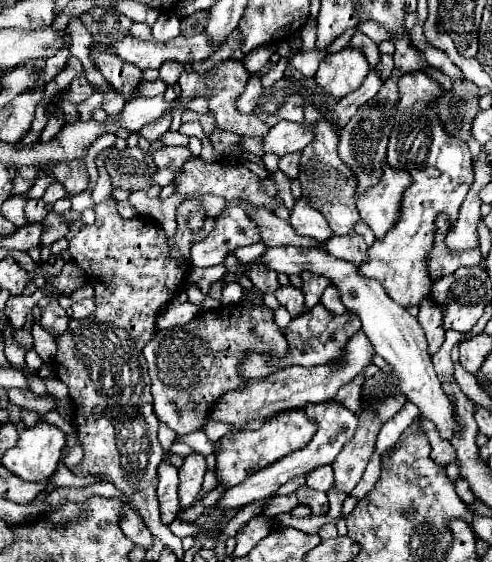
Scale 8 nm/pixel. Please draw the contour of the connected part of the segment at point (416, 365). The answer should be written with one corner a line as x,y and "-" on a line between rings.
268,247
252,263
242,265
242,269
236,273
236,277
238,279
244,277
248,273
250,265
262,265
268,271
276,271
276,273
284,273
284,275
292,275
292,273
300,273
300,271
308,269
308,271
314,271
318,275
330,277
332,285
338,287
338,291
342,295
342,303
346,305
346,309
354,309
356,315
360,317
362,331
366,333
366,337
374,345
376,355
384,357
390,363
390,367
396,371
396,375
400,379
400,389
408,397
408,401
418,405
422,417
426,417
426,419
434,421
434,425
438,425
442,437
446,437
446,439
452,437
452,433
458,429
454,409
452,409
452,403
448,401
448,397
442,391
442,385
440,385
440,381
434,373
430,355
426,353
424,331
422,331
416,317
412,317
406,309
402,309
398,303
394,303
384,293
384,289
382,289
382,285
378,285
378,281
370,281
370,279
362,277
358,273
356,265
352,265
350,261
336,259
336,257
328,255
324,249

